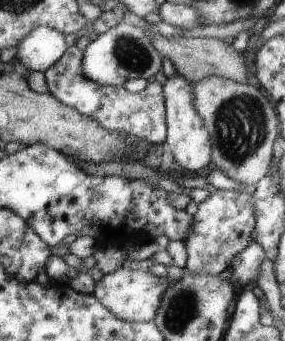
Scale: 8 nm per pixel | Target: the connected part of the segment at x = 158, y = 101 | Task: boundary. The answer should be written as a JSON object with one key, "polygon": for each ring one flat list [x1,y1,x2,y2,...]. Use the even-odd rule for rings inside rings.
{"polygon":[[69,46,53,67,44,71,47,87,60,102,75,108,86,116,96,119,110,132,118,131,126,136,143,140,163,141,166,137,166,109,162,86,153,81,140,92,132,93,117,86,102,86,85,77,81,64,83,50]]}

